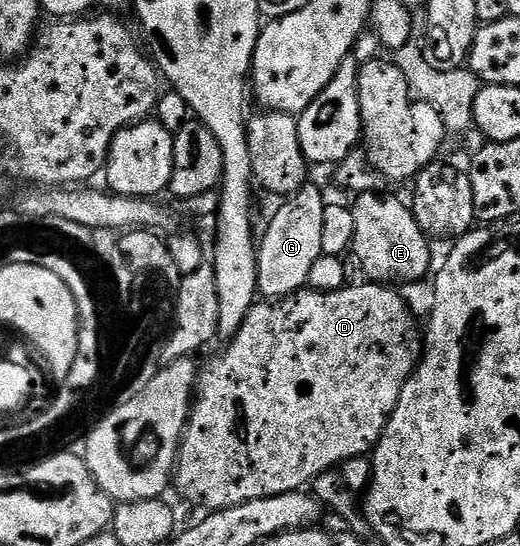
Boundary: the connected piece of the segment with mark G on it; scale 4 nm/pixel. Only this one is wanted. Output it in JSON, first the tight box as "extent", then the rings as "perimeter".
{"extent":[256,185,328,300],"perimeter":[[[305,185],[295,195],[285,198],[284,203],[272,215],[268,228],[258,239],[256,260],[258,261],[259,294],[265,300],[284,299],[308,287],[310,269],[314,261],[324,254],[322,249],[322,224],[325,223],[328,203],[324,195],[313,185]]]}

